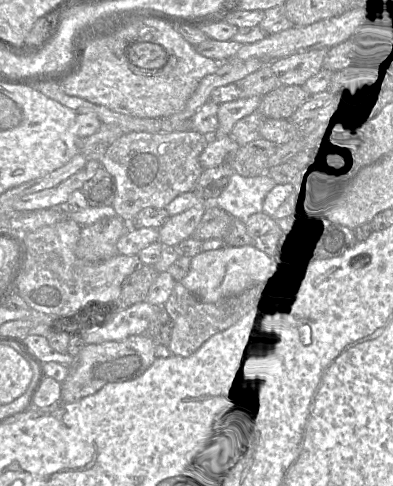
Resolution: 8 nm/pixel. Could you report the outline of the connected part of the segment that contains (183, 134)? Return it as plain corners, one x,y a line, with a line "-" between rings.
187,130
170,133
130,132
113,142
103,154
101,167
113,177
116,185
112,207
117,216
129,224
142,209
165,208
177,196
193,191
204,170
199,157
209,139
209,136

